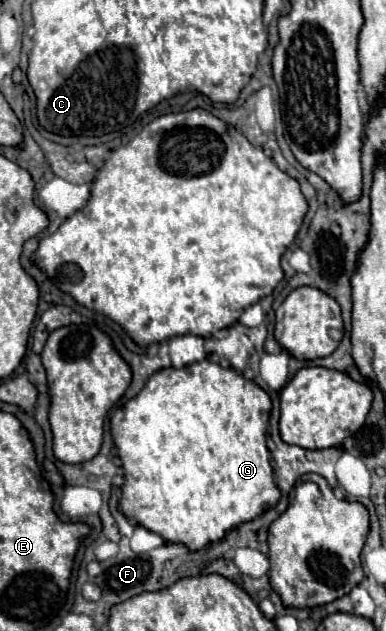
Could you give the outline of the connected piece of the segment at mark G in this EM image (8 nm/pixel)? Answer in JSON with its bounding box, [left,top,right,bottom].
[110,360,280,550]

